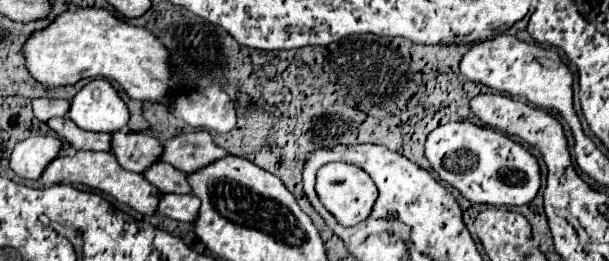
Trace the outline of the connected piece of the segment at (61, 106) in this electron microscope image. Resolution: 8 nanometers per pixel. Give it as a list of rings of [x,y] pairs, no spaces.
[[[33,99],[33,113],[39,121],[49,121],[51,117],[63,117],[69,111],[69,101],[65,99]]]

